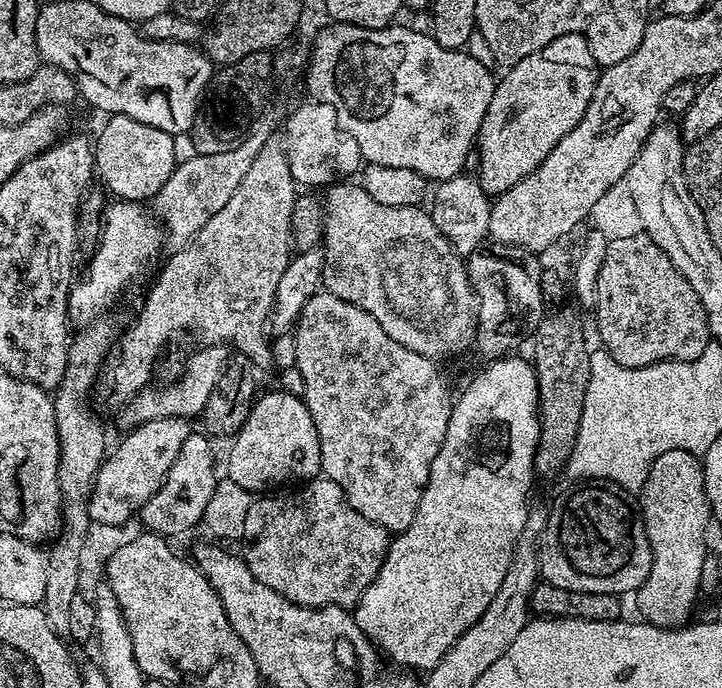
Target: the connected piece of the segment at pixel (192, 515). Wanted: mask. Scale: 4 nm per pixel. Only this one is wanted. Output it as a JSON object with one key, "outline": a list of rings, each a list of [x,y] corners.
{"outline":[[[193,430],[182,442],[182,450],[178,450],[178,458],[174,458],[174,466],[170,466],[164,484],[139,510],[138,520],[145,524],[149,533],[165,538],[173,538],[179,532],[188,532],[199,525],[206,513],[210,496],[214,494],[218,481],[216,474],[216,456],[212,453],[213,441],[203,431]]]}

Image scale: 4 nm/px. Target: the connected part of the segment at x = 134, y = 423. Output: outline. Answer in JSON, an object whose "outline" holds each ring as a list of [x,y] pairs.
{"outline":[[[210,344],[199,349],[188,360],[188,369],[180,376],[177,384],[164,384],[161,388],[149,386],[136,393],[131,400],[127,401],[119,409],[120,424],[124,430],[137,428],[151,420],[161,420],[167,416],[183,416],[185,418],[199,417],[206,406],[206,398],[214,391],[214,386],[222,378],[224,368],[230,359],[230,352],[225,345]]]}

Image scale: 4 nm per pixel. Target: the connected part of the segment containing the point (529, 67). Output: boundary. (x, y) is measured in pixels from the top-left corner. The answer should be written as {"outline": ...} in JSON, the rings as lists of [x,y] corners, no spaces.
{"outline":[[[577,32],[554,38],[542,50],[522,58],[517,64],[511,65],[508,72],[496,81],[494,98],[490,98],[490,107],[486,110],[486,118],[482,118],[478,137],[478,156],[480,152],[480,172],[478,179],[482,190],[489,197],[497,198],[503,192],[521,182],[544,161],[546,154],[582,122],[582,114],[586,114],[586,106],[590,106],[590,98],[594,98],[598,65],[594,54],[588,49],[584,36]]]}

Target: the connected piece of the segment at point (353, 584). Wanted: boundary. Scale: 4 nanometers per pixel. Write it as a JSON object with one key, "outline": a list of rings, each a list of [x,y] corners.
{"outline":[[[313,478],[307,481],[301,488],[304,488],[301,492],[284,490],[279,494],[264,494],[259,498],[253,499],[249,513],[246,514],[245,532],[242,539],[242,545],[244,545],[242,559],[246,562],[246,566],[250,566],[250,574],[254,574],[254,578],[258,578],[258,582],[270,586],[270,590],[278,590],[278,594],[282,594],[290,602],[301,604],[307,608],[325,608],[328,604],[336,604],[339,608],[355,609],[357,602],[360,600],[360,595],[366,590],[366,586],[370,586],[374,582],[374,578],[386,558],[390,543],[390,534],[382,526],[378,526],[374,522],[362,518],[362,514],[358,514],[358,510],[350,507],[344,501],[342,490],[332,480],[327,478]]]}

